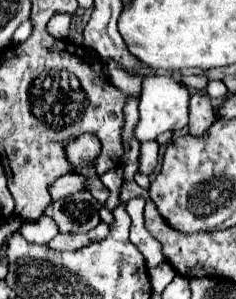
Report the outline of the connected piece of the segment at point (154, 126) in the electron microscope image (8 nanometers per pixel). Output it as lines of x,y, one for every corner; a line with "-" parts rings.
144,76
142,94
140,94
140,118
134,128
136,140
148,142
156,140
166,130
182,130
188,124
188,96
190,92
172,76

